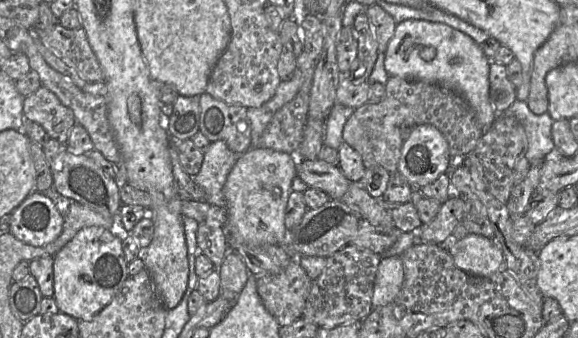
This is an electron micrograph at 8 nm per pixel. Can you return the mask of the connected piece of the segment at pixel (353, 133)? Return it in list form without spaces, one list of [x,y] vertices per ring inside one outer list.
[[[390,76],[385,87],[385,97],[378,103],[367,102],[356,108],[343,129],[344,141],[359,153],[366,168],[381,166],[390,173],[398,171],[404,142],[400,127],[406,120],[436,127],[446,138],[451,157],[470,153],[484,134],[465,99],[440,84]]]

